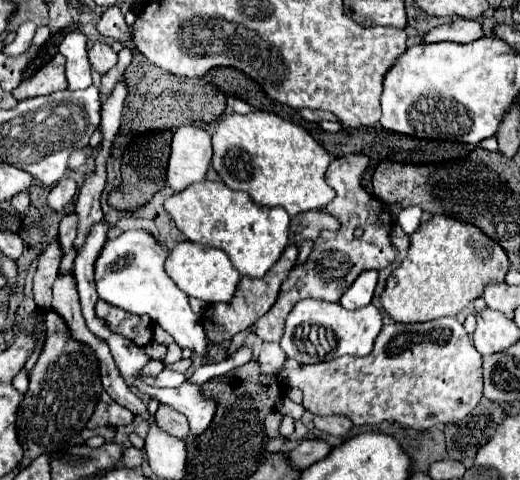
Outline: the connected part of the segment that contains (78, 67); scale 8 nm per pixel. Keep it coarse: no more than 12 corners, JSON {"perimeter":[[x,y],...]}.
{"perimeter":[[76,29],[60,43],[68,89],[92,85],[86,35]]}

